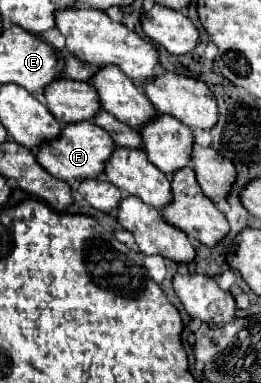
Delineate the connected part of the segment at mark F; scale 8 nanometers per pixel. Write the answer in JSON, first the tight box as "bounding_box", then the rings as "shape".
{"bounding_box":[37,121,115,181],"shape":[[[85,121],[85,123],[73,123],[65,125],[61,131],[61,137],[55,141],[43,143],[37,151],[37,161],[55,177],[61,181],[83,181],[83,179],[95,179],[103,173],[105,163],[109,161],[111,153],[115,149],[115,143],[107,131],[103,131],[99,125]]]}

